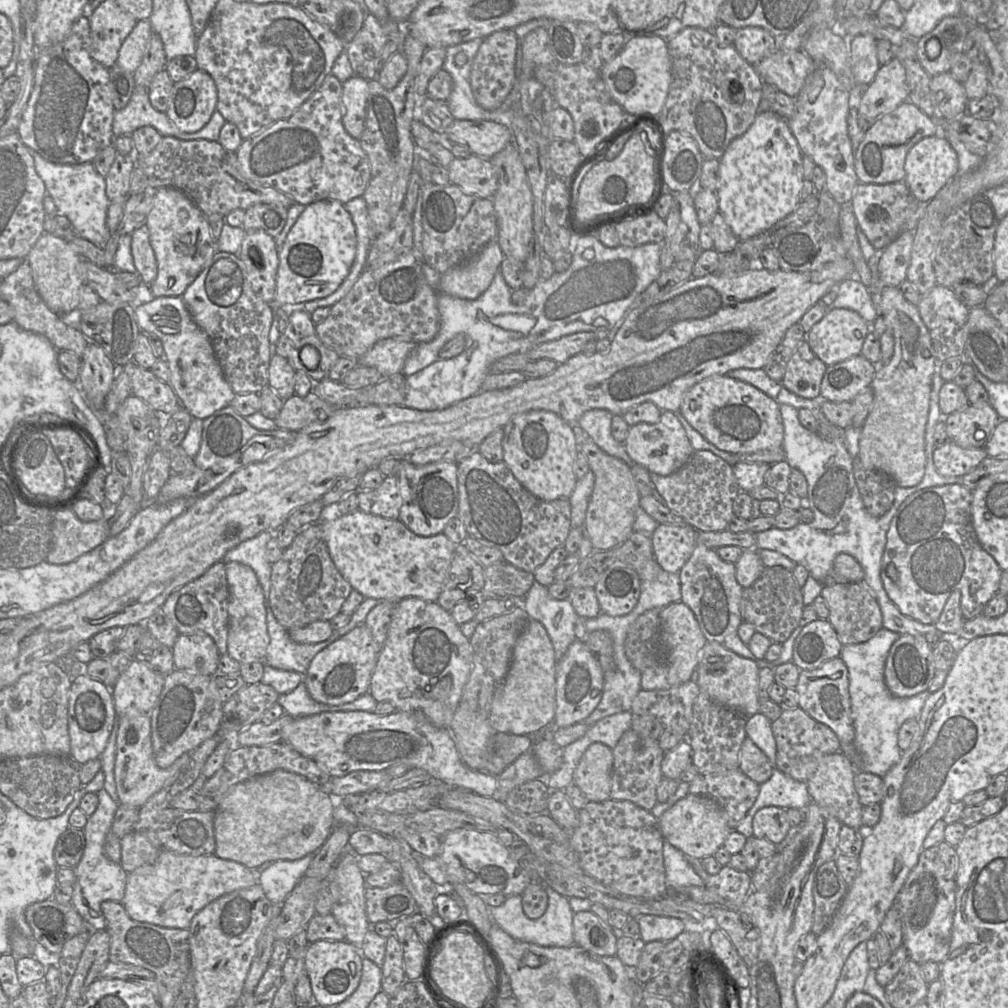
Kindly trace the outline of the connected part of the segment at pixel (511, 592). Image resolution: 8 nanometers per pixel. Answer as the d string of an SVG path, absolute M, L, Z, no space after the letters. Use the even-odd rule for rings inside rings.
M505 561L484 568L485 584L480 591L486 599L493 597L523 598L535 581L531 572Z

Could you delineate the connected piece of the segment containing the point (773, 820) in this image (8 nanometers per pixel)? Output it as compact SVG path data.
M767 806L756 812L752 827L754 837L765 839L778 845L787 836L791 823L785 808Z

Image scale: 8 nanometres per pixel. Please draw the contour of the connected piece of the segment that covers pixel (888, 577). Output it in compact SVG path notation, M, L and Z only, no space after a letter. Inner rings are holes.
M962 484L934 486L910 495L893 516L887 532L881 562L884 589L900 612L923 624L935 624L954 591L961 594L965 620L983 613L986 604L999 591L1003 570L978 541L971 512L972 491Z

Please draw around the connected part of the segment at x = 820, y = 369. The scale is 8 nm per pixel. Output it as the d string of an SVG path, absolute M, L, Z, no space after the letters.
M804 340L789 359L780 383L799 397L821 399L820 385L826 369L827 365L812 352L807 340Z

